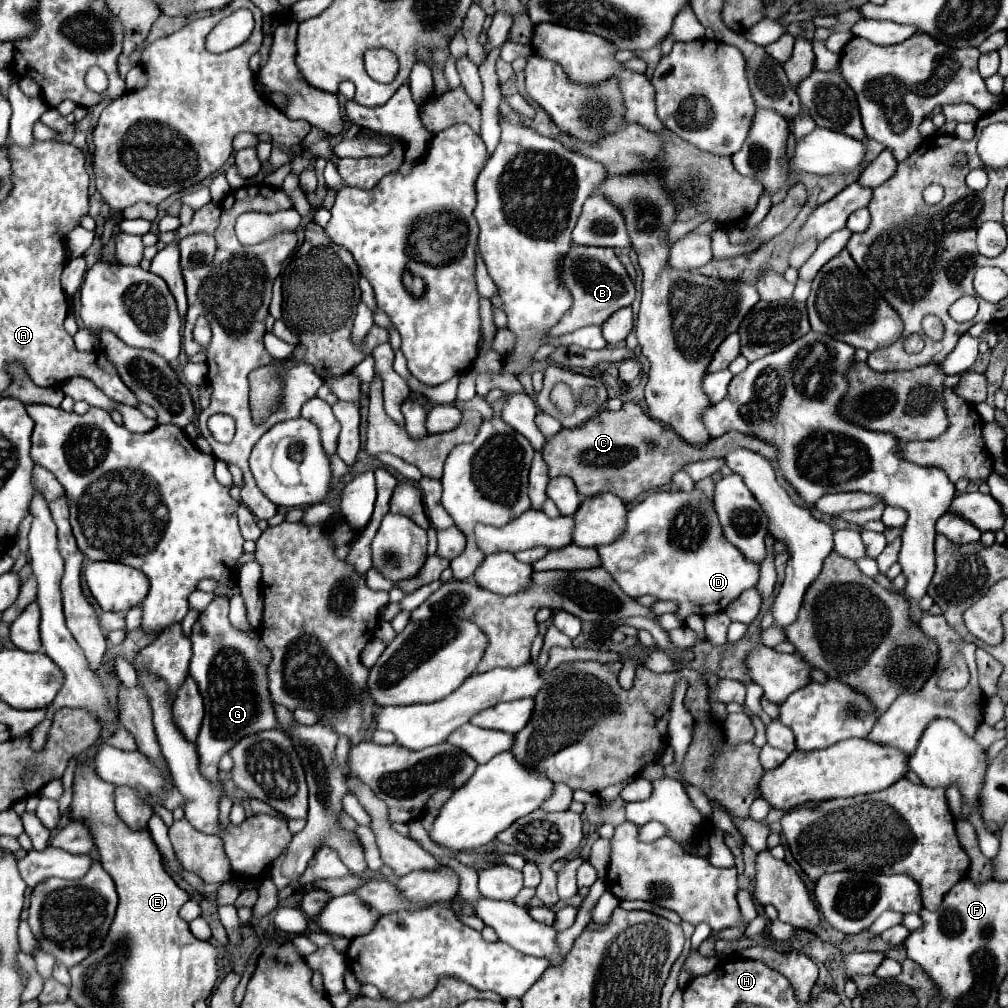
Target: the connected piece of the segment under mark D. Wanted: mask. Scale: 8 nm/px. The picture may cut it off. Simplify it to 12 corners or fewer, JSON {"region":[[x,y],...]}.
{"region":[[652,492],[598,546],[628,596],[676,618],[758,582],[702,492]]}

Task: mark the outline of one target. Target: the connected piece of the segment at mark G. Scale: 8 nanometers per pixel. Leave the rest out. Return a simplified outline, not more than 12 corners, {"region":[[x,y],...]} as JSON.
{"region":[[214,598],[192,628],[190,676],[206,716],[200,772],[276,728],[258,640]]}

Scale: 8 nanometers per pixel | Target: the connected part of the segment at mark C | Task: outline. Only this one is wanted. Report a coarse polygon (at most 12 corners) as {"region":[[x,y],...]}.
{"region":[[638,404],[560,430],[542,456],[582,496],[628,504],[684,464],[774,444],[726,432],[702,448]]}

